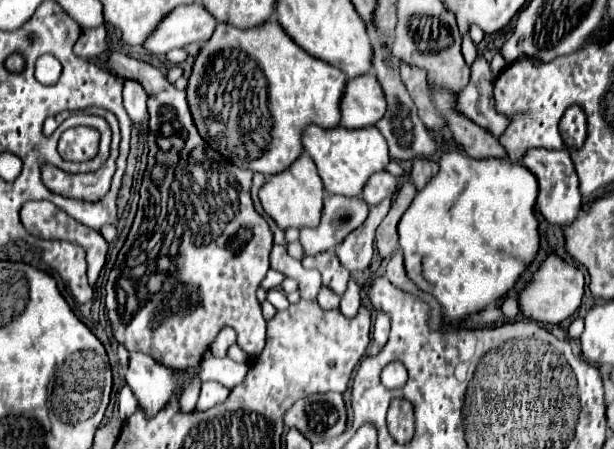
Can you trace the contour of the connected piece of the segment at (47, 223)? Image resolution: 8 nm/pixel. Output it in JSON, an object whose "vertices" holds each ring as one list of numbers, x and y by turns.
{"vertices":[[25,202,21,208,21,222,25,226,25,230,37,238,45,238,45,240,67,240,67,242,75,242,79,246,85,248,87,261,87,277,91,286,94,286,105,264,105,250,107,244,103,240,103,236,97,230,91,230,83,224,79,224,75,218,71,218,65,212,59,212,59,208,51,202]]}

